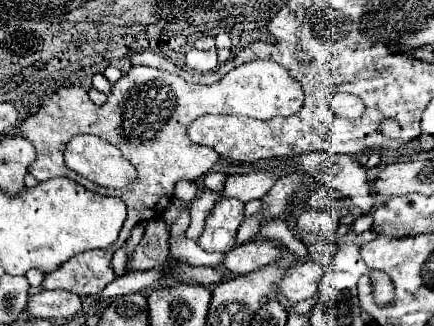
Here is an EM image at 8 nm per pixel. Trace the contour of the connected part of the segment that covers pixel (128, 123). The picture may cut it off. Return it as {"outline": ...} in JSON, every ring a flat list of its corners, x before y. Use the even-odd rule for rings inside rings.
{"outline":[[255,60,237,66,211,86,185,82,183,78,165,70,133,66,119,82,113,84,111,92,107,94,107,104,103,106,95,106,81,86,63,86,45,96,41,110,25,118,19,126,19,136,25,136,37,150,37,158,31,164,29,174,33,174,37,180,67,176,93,192,119,196,127,204,127,220,121,228,119,238,109,248,87,250,73,256,55,272,45,276,43,288,63,288,79,296,101,294,101,290,115,278,115,272,111,268,113,252,129,238,131,228,145,222,147,218,155,218,157,212,159,216,165,212,177,180,197,180,199,176,207,174,219,160,219,154,215,154,209,146,199,146,189,140,187,126,193,120,203,114,243,114,257,120,271,120,275,116,285,118,299,112,303,98,305,96,299,88,299,82,295,82,283,66,271,60],[77,134,95,134,107,142,115,142,115,146,127,160,131,160,137,170,133,184,129,184,129,188,113,190,83,180,77,172,71,172,71,168,67,168,63,162,63,152,67,142]]}

